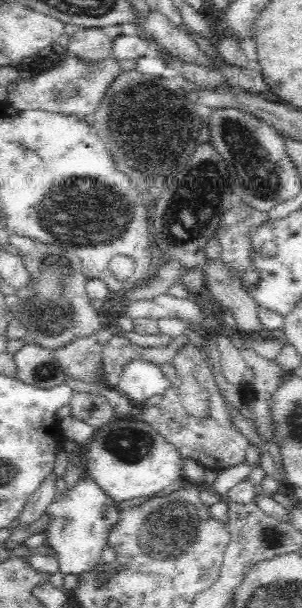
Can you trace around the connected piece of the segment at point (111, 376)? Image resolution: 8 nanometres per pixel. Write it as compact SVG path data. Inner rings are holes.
M117 333L104 346L102 352L102 378L104 386L116 387L120 381L124 365L132 360L144 360L162 365L171 363L174 356L189 344L186 335L170 338L164 347L140 347L132 344L126 336Z

